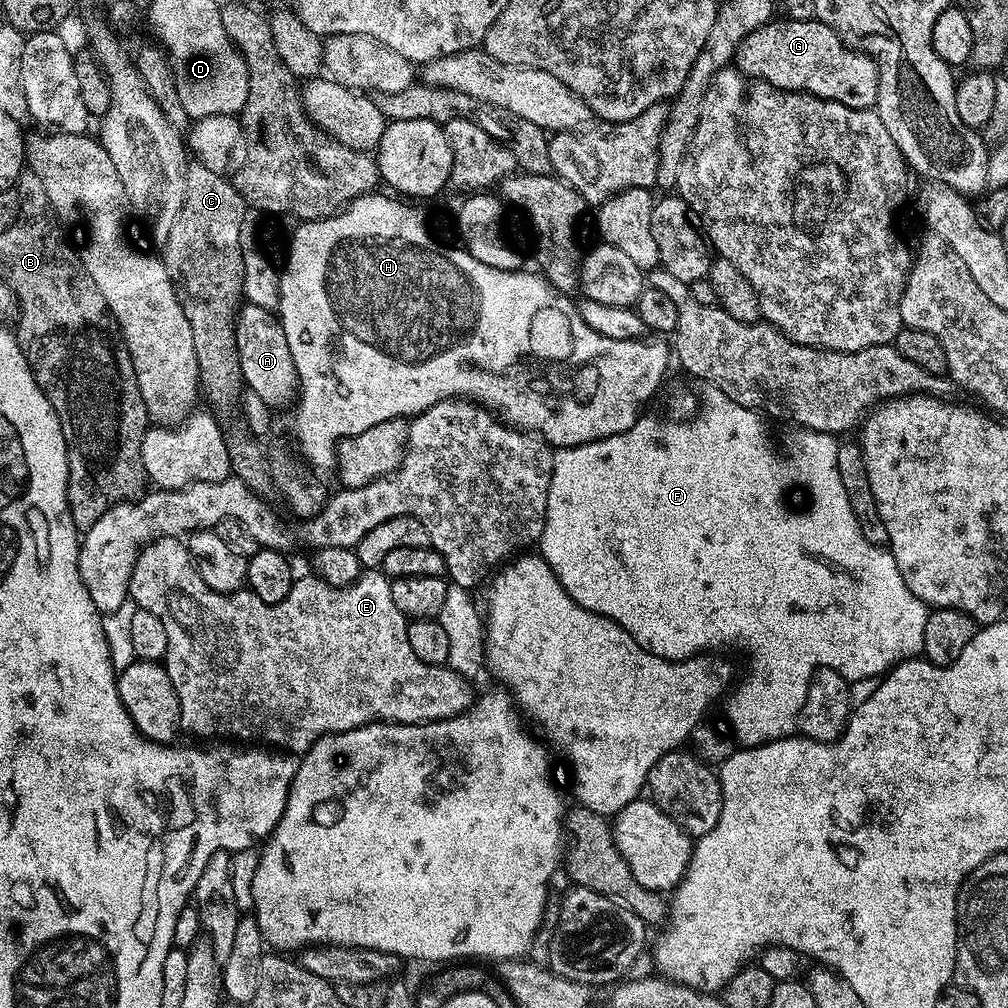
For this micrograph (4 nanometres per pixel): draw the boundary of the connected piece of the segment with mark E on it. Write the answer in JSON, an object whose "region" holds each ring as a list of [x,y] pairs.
{"region":[[[162,537],[144,546],[133,568],[133,576],[129,582],[129,593],[137,608],[145,608],[158,618],[162,618],[162,626],[166,626],[166,654],[162,661],[164,669],[170,674],[170,682],[178,694],[180,707],[180,726],[185,733],[193,732],[196,736],[237,736],[240,740],[256,742],[261,736],[263,743],[293,754],[303,754],[316,741],[318,736],[326,736],[329,732],[345,732],[369,718],[379,718],[384,722],[399,724],[422,724],[425,720],[445,720],[451,716],[468,711],[474,700],[463,688],[462,677],[455,670],[442,664],[427,664],[414,654],[408,637],[408,620],[394,606],[394,597],[390,595],[390,580],[380,570],[364,570],[352,584],[344,588],[335,588],[327,584],[315,574],[293,579],[290,594],[277,604],[262,602],[252,592],[241,590],[231,594],[215,592],[202,582],[196,569],[196,562],[188,552],[187,543],[177,537]]]}

